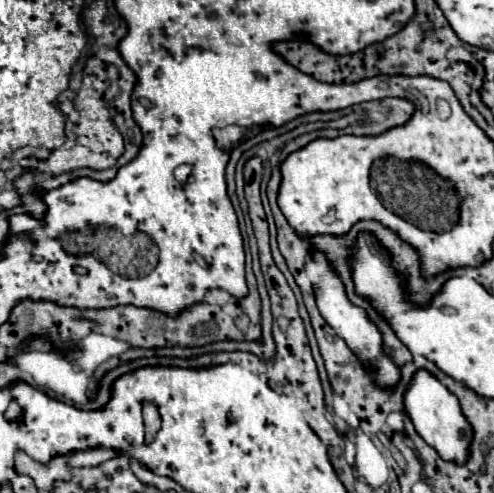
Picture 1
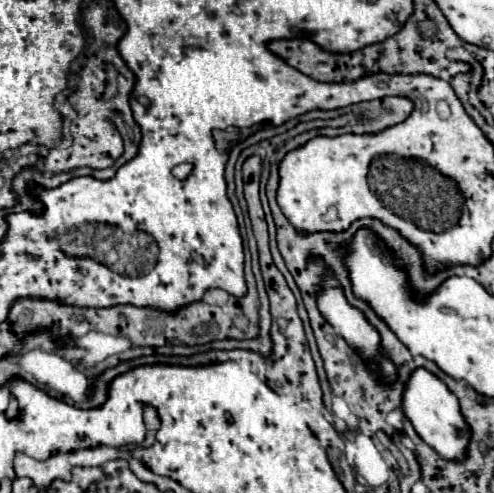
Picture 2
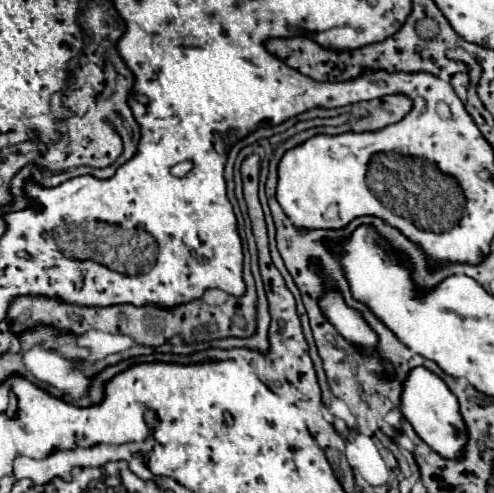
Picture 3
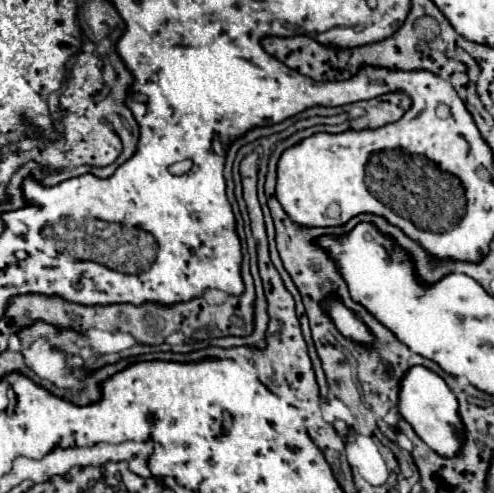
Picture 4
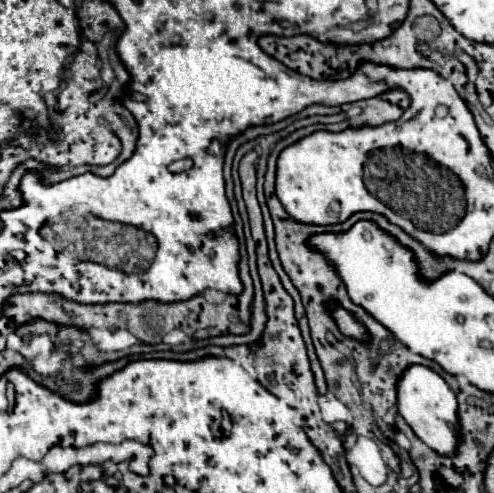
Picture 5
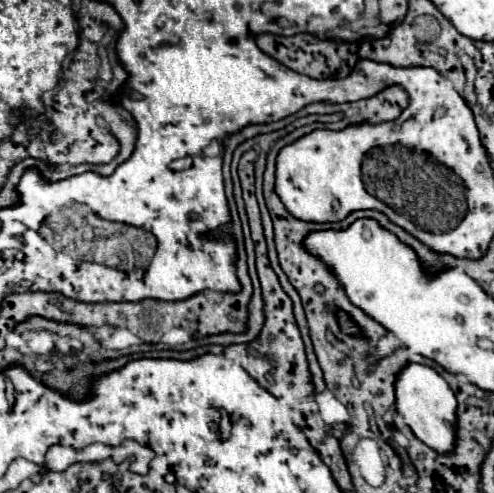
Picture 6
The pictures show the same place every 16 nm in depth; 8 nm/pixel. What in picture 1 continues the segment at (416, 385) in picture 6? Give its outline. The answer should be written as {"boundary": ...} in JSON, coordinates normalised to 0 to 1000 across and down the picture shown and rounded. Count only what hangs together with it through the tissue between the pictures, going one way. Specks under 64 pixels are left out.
{"boundary":[[[850,746],[838,755],[826,791],[818,795],[818,836],[834,852],[854,892],[874,905],[899,933],[931,941],[943,937],[947,905],[955,892],[955,868],[931,832],[927,807],[915,803],[915,795],[907,795],[907,787],[899,787],[899,779],[891,779],[891,771],[883,771],[883,763],[874,763],[866,751]]]}

